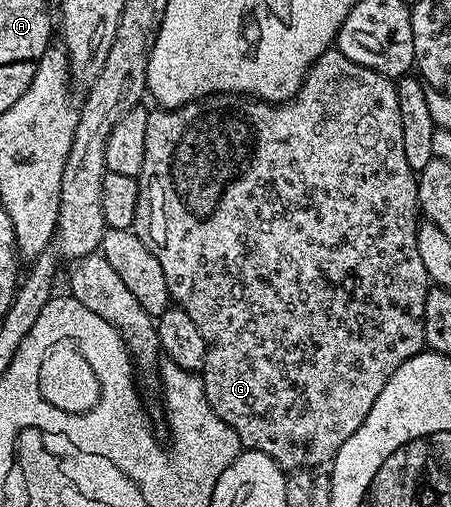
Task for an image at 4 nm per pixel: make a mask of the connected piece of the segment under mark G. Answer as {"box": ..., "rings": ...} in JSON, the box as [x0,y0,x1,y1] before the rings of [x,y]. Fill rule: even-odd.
{"box":[132,49,432,473],"rings":[[[337,49],[326,51],[316,62],[306,71],[306,76],[302,78],[300,89],[288,101],[283,103],[265,103],[263,99],[256,99],[248,95],[208,95],[205,99],[195,99],[192,103],[185,103],[183,107],[172,107],[169,109],[154,109],[150,111],[148,117],[148,130],[144,137],[144,165],[142,172],[136,176],[138,181],[138,200],[136,201],[136,217],[132,228],[134,234],[148,245],[148,249],[160,261],[160,269],[164,269],[164,281],[168,281],[168,293],[171,300],[177,306],[192,317],[196,324],[196,329],[200,329],[200,337],[204,337],[206,342],[206,356],[204,365],[200,372],[200,378],[204,385],[204,393],[208,397],[208,405],[236,433],[236,437],[241,441],[243,448],[268,453],[272,461],[276,461],[282,466],[283,471],[293,473],[303,469],[318,469],[321,463],[329,464],[333,460],[334,454],[360,429],[364,417],[376,405],[376,397],[388,385],[392,373],[404,365],[413,355],[422,354],[426,347],[424,337],[424,301],[428,297],[432,286],[428,277],[428,269],[424,269],[424,261],[420,261],[420,252],[416,249],[416,233],[420,222],[420,212],[418,210],[418,181],[416,172],[408,165],[408,160],[404,158],[404,129],[400,129],[400,101],[396,97],[395,80],[387,75],[376,73],[364,65],[356,65],[344,53]]]}

